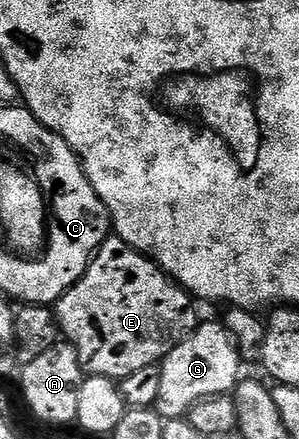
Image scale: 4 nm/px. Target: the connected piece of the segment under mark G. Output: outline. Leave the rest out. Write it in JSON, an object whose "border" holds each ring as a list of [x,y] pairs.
{"border":[[[202,321],[160,363],[163,388],[159,388],[159,400],[155,407],[157,413],[166,420],[181,420],[195,403],[205,398],[232,395],[243,378],[241,366],[241,351],[237,349],[228,328],[220,321]]]}

